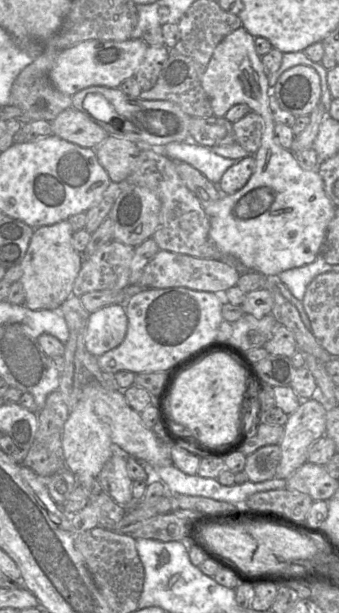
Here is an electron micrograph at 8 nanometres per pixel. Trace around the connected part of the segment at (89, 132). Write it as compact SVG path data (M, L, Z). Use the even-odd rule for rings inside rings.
M67 108L52 122L52 134L83 148L95 149L107 137L107 132L84 113Z

